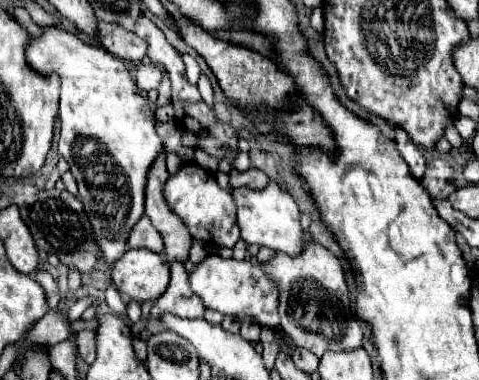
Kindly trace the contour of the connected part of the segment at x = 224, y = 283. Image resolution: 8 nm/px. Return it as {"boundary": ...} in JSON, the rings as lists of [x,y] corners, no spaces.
{"boundary":[[[209,255],[203,263],[195,267],[195,271],[189,275],[191,289],[203,299],[207,309],[219,311],[223,315],[233,315],[239,319],[251,317],[257,325],[269,327],[271,331],[281,331],[279,327],[279,287],[277,283],[267,277],[267,273],[257,265],[251,265],[249,261],[235,261],[235,259],[223,259],[219,255]]]}

